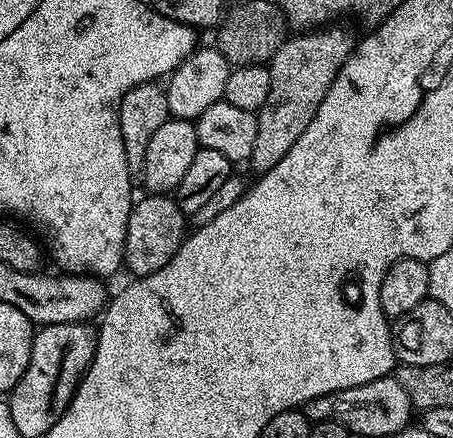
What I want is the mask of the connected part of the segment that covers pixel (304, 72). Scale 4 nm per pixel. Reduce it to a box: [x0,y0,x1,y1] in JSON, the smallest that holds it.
[249,25,356,173]

